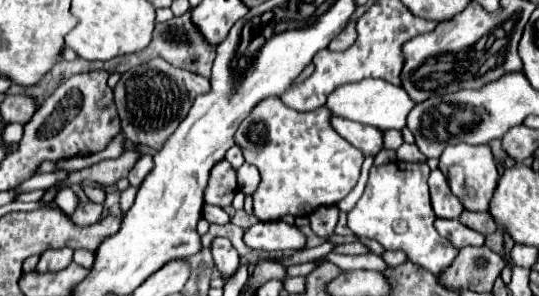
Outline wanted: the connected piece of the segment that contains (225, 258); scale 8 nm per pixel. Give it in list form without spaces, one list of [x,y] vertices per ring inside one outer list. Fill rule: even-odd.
[[[215,238],[211,244],[211,252],[213,252],[213,260],[215,266],[223,272],[223,278],[229,280],[237,268],[239,268],[239,254],[237,250],[231,246],[231,242],[227,238]]]

